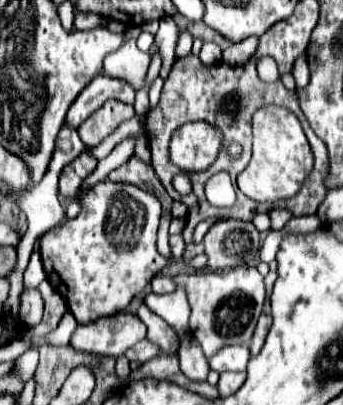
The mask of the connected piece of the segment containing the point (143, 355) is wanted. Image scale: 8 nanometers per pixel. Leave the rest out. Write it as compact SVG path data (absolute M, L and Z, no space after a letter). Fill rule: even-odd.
M141 340L139 344L135 344L133 348L129 348L129 350L125 352L125 358L127 358L127 360L137 360L139 364L143 364L143 362L155 358L157 354L159 354L159 348L157 348L155 344L151 344L151 342L147 342L147 340Z

